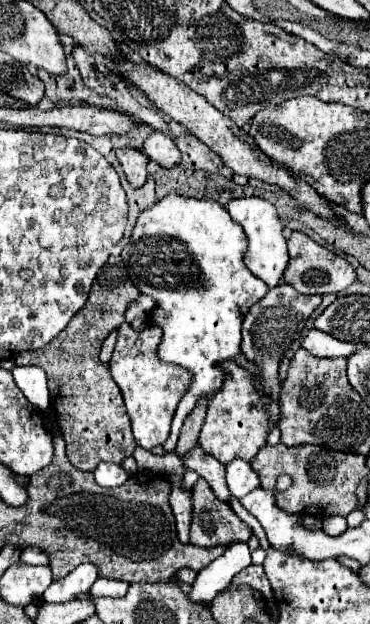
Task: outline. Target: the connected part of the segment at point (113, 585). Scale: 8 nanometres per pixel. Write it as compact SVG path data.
M97 579L97 583L91 587L91 595L95 597L112 597L119 598L125 596L127 593L129 583L125 581L115 581L115 579Z

